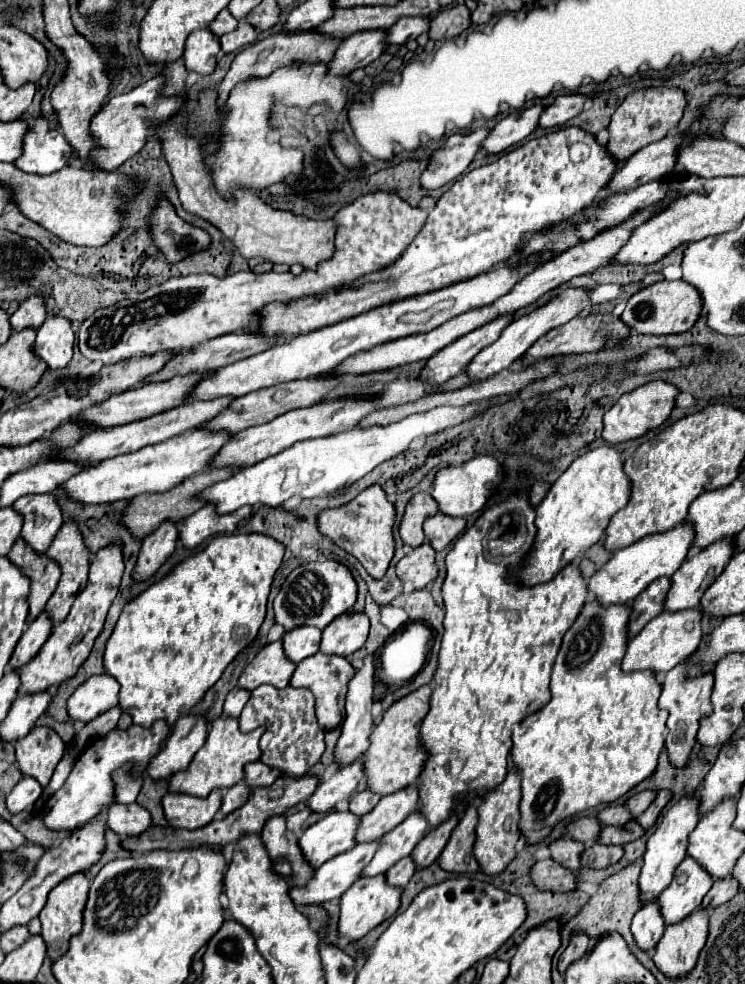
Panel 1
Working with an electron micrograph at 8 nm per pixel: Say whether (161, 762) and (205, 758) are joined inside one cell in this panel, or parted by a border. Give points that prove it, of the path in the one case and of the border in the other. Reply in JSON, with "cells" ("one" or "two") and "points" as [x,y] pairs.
{"cells":"two","points":[[168,781],[171,779],[171,776],[188,770],[191,760],[193,760],[195,754],[206,742],[209,725]]}

